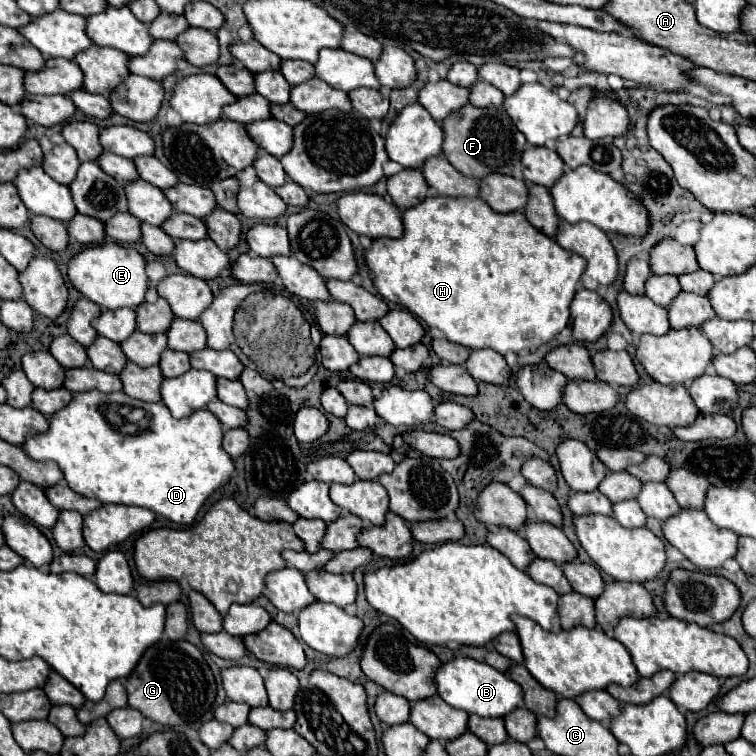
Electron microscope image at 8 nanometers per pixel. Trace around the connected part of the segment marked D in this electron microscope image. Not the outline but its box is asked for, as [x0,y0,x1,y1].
[23,390,235,526]

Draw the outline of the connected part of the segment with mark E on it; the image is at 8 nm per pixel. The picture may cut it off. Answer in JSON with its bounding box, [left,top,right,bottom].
[67,240,147,310]

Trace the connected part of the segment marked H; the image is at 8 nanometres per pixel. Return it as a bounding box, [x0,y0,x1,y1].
[363,196,585,354]

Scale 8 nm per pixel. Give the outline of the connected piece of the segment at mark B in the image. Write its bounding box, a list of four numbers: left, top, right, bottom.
[435,656,523,718]

